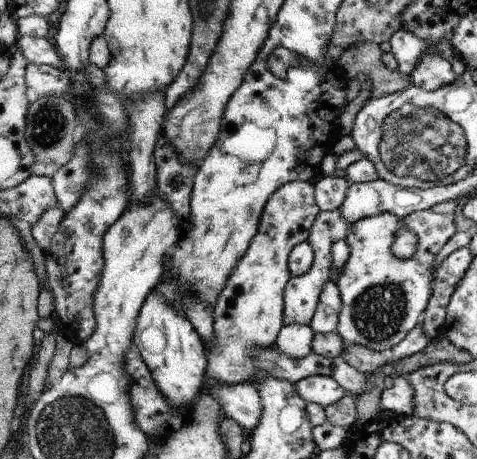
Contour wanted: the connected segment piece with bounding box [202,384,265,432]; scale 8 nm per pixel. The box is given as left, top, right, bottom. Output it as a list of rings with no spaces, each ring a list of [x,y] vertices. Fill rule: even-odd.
[[[205,384],[202,392],[212,392],[221,402],[226,417],[252,432],[263,415],[262,400],[255,384]]]

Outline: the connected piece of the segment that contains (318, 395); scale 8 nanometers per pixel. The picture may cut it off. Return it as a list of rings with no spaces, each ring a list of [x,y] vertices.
[[[309,376],[300,379],[294,386],[304,402],[322,405],[322,408],[337,403],[346,394],[342,385],[331,376]]]

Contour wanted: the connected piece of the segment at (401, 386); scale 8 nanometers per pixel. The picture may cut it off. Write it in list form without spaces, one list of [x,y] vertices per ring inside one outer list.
[[[407,374],[395,376],[392,388],[385,389],[381,394],[379,406],[380,410],[389,410],[401,415],[412,415],[414,413],[414,390],[406,378]]]

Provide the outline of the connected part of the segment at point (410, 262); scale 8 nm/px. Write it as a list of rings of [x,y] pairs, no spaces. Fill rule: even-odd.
[[[432,209],[416,211],[402,218],[394,213],[382,213],[356,221],[345,239],[350,246],[350,258],[336,281],[344,305],[336,328],[342,340],[383,354],[400,344],[423,319],[433,295],[436,256],[454,232],[454,215]],[[400,228],[410,228],[418,238],[414,256],[406,260],[392,254],[392,244]]]

